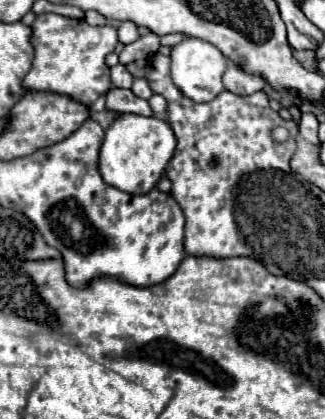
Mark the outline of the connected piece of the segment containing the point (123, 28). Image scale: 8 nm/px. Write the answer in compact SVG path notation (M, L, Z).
M121 22L119 28L117 28L117 36L122 44L131 44L139 38L137 34L137 26L133 22Z

